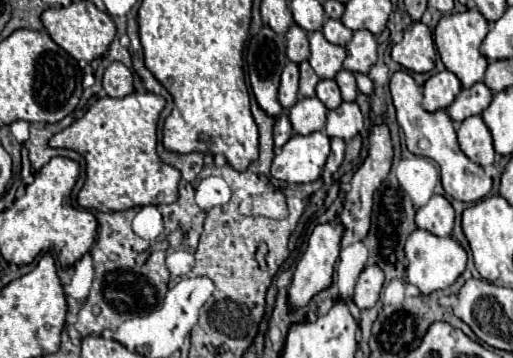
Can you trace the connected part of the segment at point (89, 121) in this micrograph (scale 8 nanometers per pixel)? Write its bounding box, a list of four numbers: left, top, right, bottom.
[48,93,180,211]

